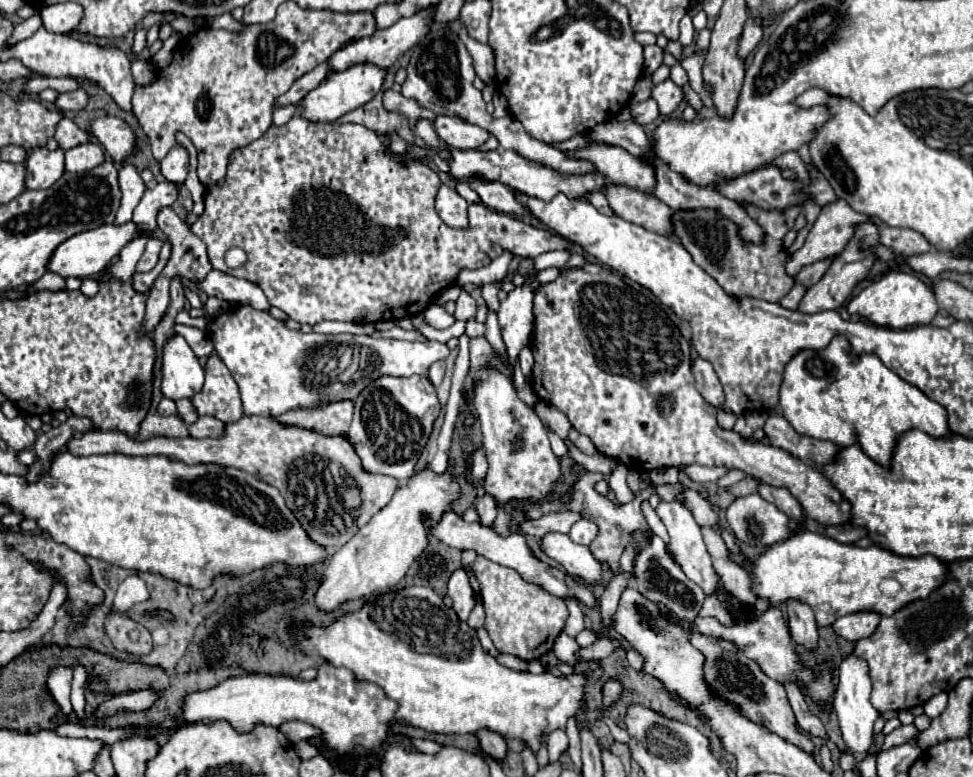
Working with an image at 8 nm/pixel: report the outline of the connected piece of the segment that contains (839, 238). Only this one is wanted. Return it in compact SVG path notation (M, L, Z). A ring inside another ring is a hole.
M841 199L835 201L833 205L823 207L823 209L821 209L821 215L817 217L817 221L813 223L809 235L805 237L803 247L797 249L795 253L791 253L791 255L787 257L787 261L785 261L785 271L787 271L787 275L795 277L795 275L797 275L805 265L809 265L809 263L815 263L815 261L821 261L821 259L839 255L839 253L845 249L847 241L853 237L853 225L855 225L855 223L861 223L861 221L865 221L865 219L867 219L865 215L853 211L853 209L851 209L849 205L845 205L845 201L841 201Z

